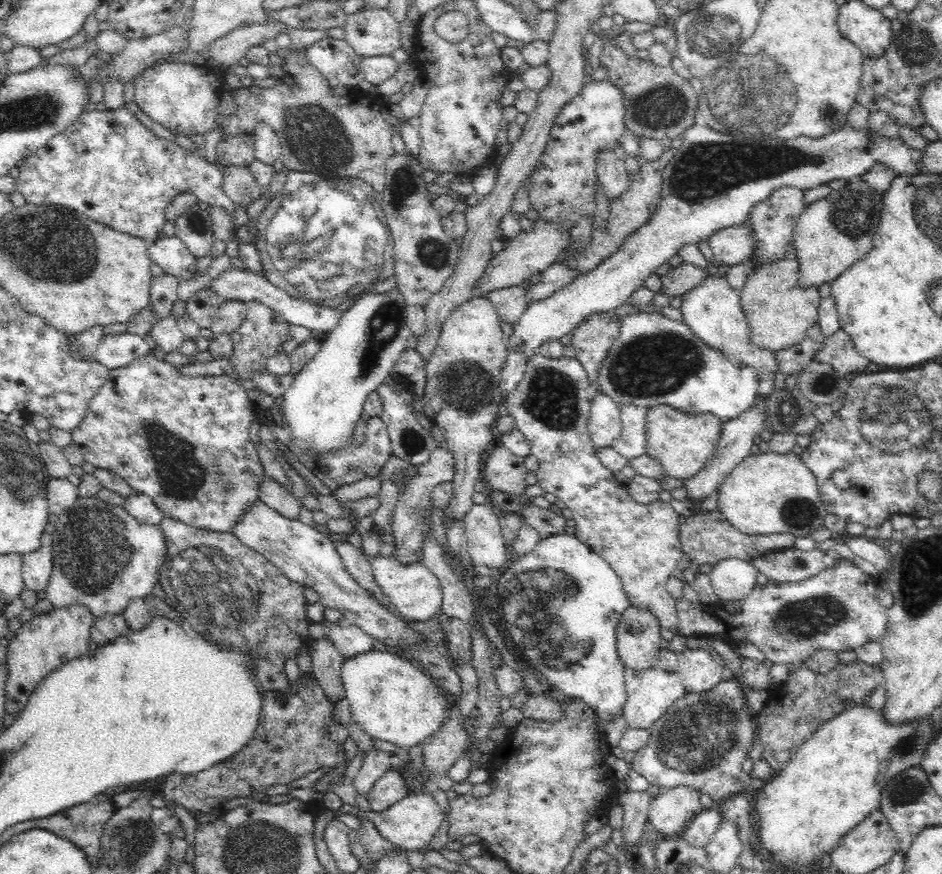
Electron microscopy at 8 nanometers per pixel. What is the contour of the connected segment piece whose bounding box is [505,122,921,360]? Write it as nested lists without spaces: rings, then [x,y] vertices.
[[[700,122],[691,126],[682,136],[682,146],[673,151],[672,160],[662,169],[661,192],[655,210],[646,224],[642,224],[636,232],[625,238],[620,249],[602,261],[594,270],[575,278],[560,290],[556,290],[554,294],[550,294],[548,298],[529,302],[518,322],[512,324],[512,334],[505,343],[507,351],[520,352],[530,360],[539,353],[542,344],[559,341],[591,314],[618,308],[635,290],[643,286],[645,278],[654,274],[661,264],[668,262],[685,244],[701,243],[716,231],[745,223],[750,210],[766,200],[778,188],[794,186],[800,190],[808,190],[840,178],[852,181],[860,174],[868,172],[874,162],[889,166],[898,175],[921,174],[918,167],[920,151],[910,150],[898,137],[896,140],[887,140],[886,137],[875,139],[870,139],[866,128],[854,130],[847,124],[820,138],[798,137],[790,140],[738,138],[734,132],[719,133]]]

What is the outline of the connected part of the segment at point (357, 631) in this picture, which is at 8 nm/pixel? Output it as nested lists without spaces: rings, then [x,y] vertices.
[[[326,620],[323,623],[312,624],[311,631],[315,638],[329,638],[344,660],[373,649],[373,638],[369,634],[364,633],[361,628],[353,626],[353,624],[346,621],[342,622],[342,626],[337,623],[331,624],[330,621]]]

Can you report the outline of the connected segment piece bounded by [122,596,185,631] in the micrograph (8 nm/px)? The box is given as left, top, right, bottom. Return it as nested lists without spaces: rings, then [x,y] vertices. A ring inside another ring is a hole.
[[[153,596],[132,600],[122,615],[126,619],[126,623],[129,624],[131,631],[144,630],[150,626],[151,622],[154,622],[156,617],[170,618],[179,626],[185,627],[185,622],[176,609]]]

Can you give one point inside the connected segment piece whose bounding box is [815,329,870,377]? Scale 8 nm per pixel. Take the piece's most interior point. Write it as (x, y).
(838, 352)

